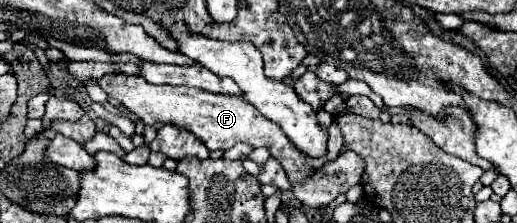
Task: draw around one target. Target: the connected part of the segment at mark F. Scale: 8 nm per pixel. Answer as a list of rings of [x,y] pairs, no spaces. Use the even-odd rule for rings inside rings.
[[[124,73],[104,75],[102,79],[98,79],[98,83],[108,95],[120,99],[126,105],[126,109],[136,113],[146,125],[150,125],[154,129],[160,129],[166,123],[174,123],[178,127],[192,131],[198,139],[202,139],[208,145],[210,151],[216,151],[216,149],[228,151],[238,141],[246,141],[252,147],[268,147],[272,157],[282,163],[282,167],[292,183],[302,181],[304,177],[308,177],[308,173],[314,171],[312,167],[308,167],[304,163],[304,155],[300,155],[292,147],[292,143],[284,135],[284,131],[280,131],[280,127],[276,123],[272,123],[270,119],[260,115],[260,111],[246,99],[236,99],[232,95],[212,95],[208,91],[196,91],[190,87],[152,85],[144,77],[132,77],[132,75],[124,75]]]

